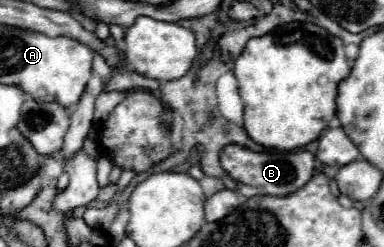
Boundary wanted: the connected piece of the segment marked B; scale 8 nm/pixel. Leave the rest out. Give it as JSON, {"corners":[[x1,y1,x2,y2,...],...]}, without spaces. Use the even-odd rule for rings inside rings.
{"corners":[[228,145,220,153,220,163,226,173,236,181,238,191,244,197,254,195,274,195,284,197,302,189,314,175,314,155,308,151,272,151,272,153,254,153,238,145]]}

